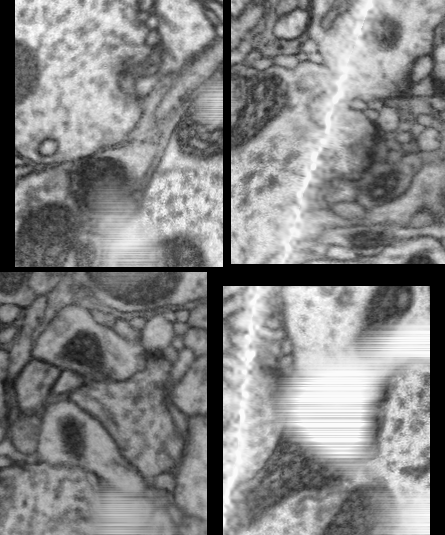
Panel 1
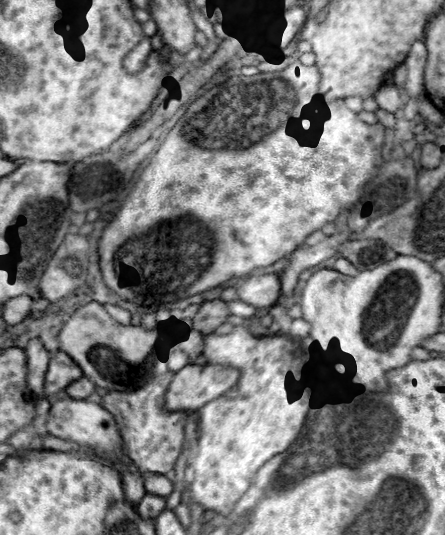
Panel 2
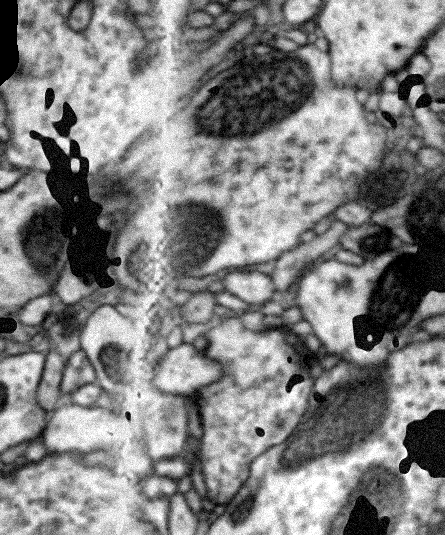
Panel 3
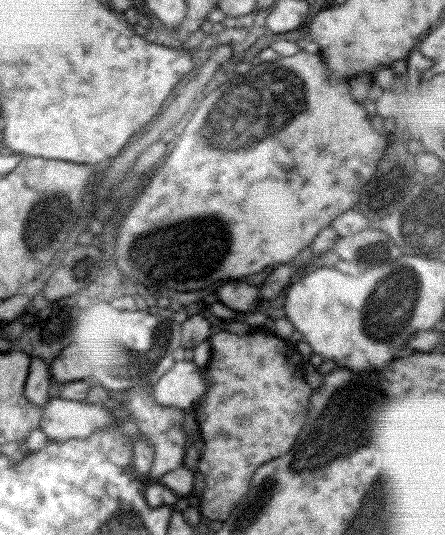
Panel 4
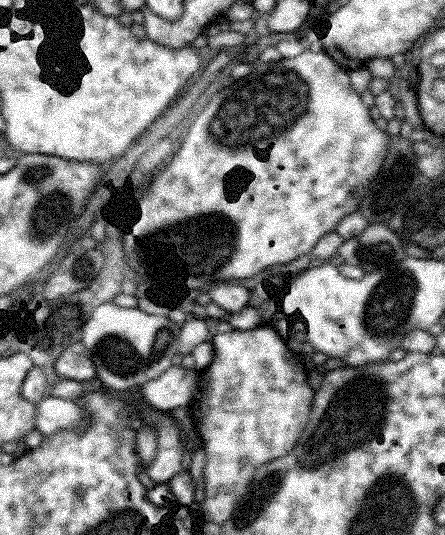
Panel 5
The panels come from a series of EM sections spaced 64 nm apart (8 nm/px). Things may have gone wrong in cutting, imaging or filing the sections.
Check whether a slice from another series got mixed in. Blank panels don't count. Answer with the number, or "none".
none

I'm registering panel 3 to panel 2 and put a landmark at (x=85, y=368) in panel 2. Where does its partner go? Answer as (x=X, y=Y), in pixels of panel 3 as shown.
(x=96, y=371)

